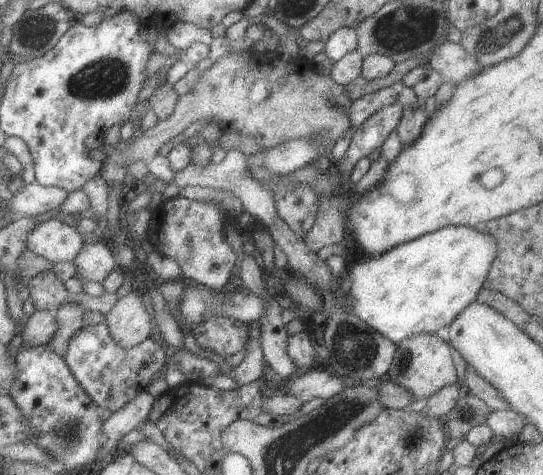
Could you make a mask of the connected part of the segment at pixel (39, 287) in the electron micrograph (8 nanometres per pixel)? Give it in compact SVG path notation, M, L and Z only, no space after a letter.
M52 270L40 273L28 286L31 288L31 299L38 311L46 309L57 312L72 295L65 282L62 282Z

